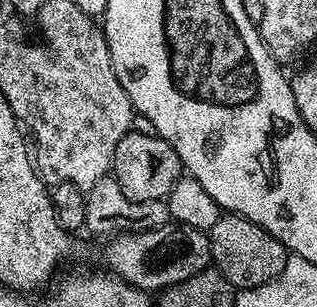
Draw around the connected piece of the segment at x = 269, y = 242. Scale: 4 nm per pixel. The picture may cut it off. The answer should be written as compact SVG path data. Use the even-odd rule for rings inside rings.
M222 214L219 222L208 230L209 245L213 255L211 264L227 278L234 289L254 288L271 282L280 274L287 259L284 246L279 238L272 236L263 226L242 216Z

